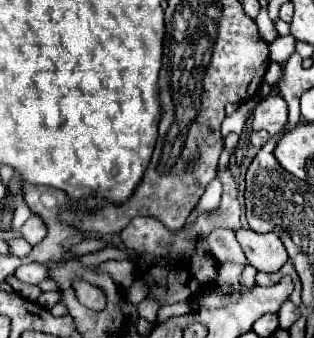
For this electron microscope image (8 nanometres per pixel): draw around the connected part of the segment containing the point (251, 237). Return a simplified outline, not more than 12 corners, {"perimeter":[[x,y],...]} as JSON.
{"perimeter":[[273,232],[235,236],[257,272],[279,272],[285,246]]}

